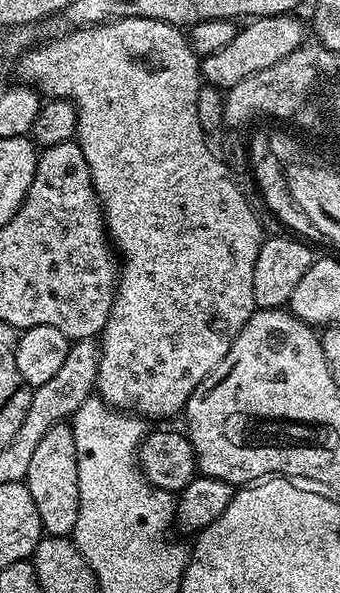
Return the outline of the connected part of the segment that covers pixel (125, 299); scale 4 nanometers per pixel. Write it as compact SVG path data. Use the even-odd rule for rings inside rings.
M115 19L112 23L98 23L95 27L76 27L64 30L64 35L51 39L48 43L40 42L23 52L17 59L19 71L23 74L22 82L30 85L47 99L67 99L75 104L77 113L77 129L75 139L79 148L85 153L85 161L89 161L89 173L93 177L95 191L99 195L99 204L103 206L103 220L107 223L107 234L121 260L119 277L115 288L113 309L109 313L109 321L101 336L99 368L96 373L94 390L98 398L108 408L119 413L134 413L139 417L151 419L167 419L184 410L197 385L215 366L229 353L237 333L249 321L255 312L253 297L253 265L257 261L257 253L262 245L265 232L251 208L249 200L243 196L238 187L236 176L222 158L211 152L207 144L208 132L201 129L201 121L197 121L197 97L201 86L201 59L191 47L190 38L172 23L156 19Z

